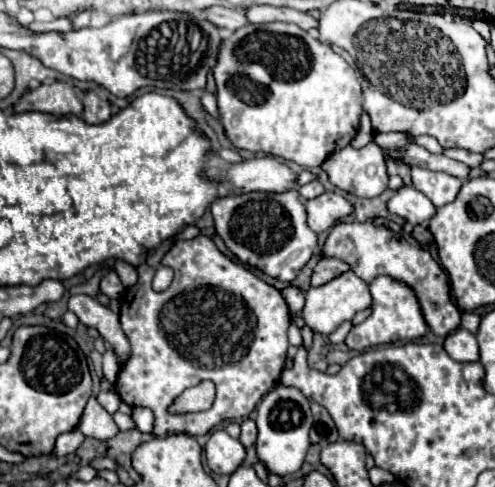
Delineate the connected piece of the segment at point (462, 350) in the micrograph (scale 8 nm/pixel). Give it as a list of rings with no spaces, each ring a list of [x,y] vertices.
[[[454,330],[444,340],[444,350],[456,362],[476,362],[478,360],[478,342],[476,336],[468,330]]]

